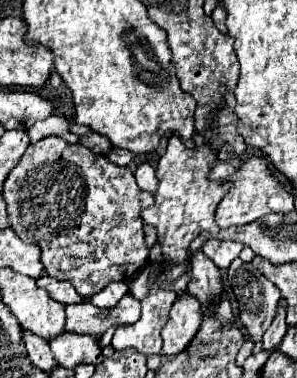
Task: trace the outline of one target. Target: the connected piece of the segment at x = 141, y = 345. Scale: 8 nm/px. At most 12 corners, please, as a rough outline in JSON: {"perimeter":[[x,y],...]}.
{"perimeter":[[161,254],[151,258],[149,294],[135,326],[115,330],[115,350],[161,354],[161,328],[177,298],[155,286]]}

